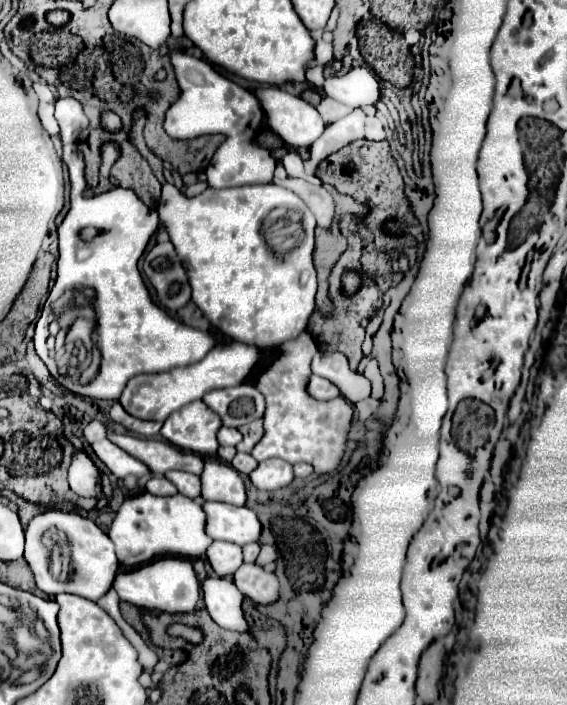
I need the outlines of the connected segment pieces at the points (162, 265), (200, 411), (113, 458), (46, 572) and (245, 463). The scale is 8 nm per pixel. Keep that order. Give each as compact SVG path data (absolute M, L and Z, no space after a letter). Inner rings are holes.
M170 242L156 244L144 256L142 270L154 286L158 302L166 310L176 312L190 302L190 284Z
M200 400L172 412L162 424L160 434L178 448L192 450L198 454L216 454L218 440L216 432L222 426L218 416L206 408Z
M98 440L98 442L94 442L92 450L110 468L110 472L114 476L118 476L118 478L124 478L128 474L134 474L134 476L148 474L148 468L140 460L128 456L126 452L122 452L122 448L118 448L116 444L112 444L110 440Z
M46 510L28 524L24 558L34 572L36 586L48 596L54 596L56 592L72 592L96 602L108 592L118 572L112 540L92 520L62 510ZM70 554L72 564L58 564L62 558L70 558Z
M238 452L234 458L232 458L232 468L234 470L238 470L240 474L250 474L256 466L258 466L258 462L250 456L250 454L244 454L244 452Z

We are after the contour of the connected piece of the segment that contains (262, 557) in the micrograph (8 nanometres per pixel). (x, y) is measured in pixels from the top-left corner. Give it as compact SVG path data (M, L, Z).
M262 546L260 554L258 554L258 558L256 558L256 564L258 564L258 566L266 566L266 564L274 562L276 556L278 556L278 552L276 552L274 546Z

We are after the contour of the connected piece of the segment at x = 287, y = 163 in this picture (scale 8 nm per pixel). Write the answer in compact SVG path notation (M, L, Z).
M288 152L288 156L282 158L282 164L284 164L284 168L286 168L290 178L306 178L306 172L304 172L304 166L302 166L302 158L296 152Z

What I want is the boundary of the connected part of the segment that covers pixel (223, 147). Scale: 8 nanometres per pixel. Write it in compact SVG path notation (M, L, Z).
M174 44L168 46L168 54L176 72L180 96L166 112L164 130L177 140L189 140L189 134L193 137L193 125L198 126L198 134L200 129L205 129L226 136L224 144L220 144L220 148L216 150L210 161L210 166L207 166L208 186L228 188L242 184L272 182L276 160L272 158L270 150L254 142L258 128L264 122L264 112L262 106L258 104L258 98L250 90L222 76L208 62L186 54L182 48Z

